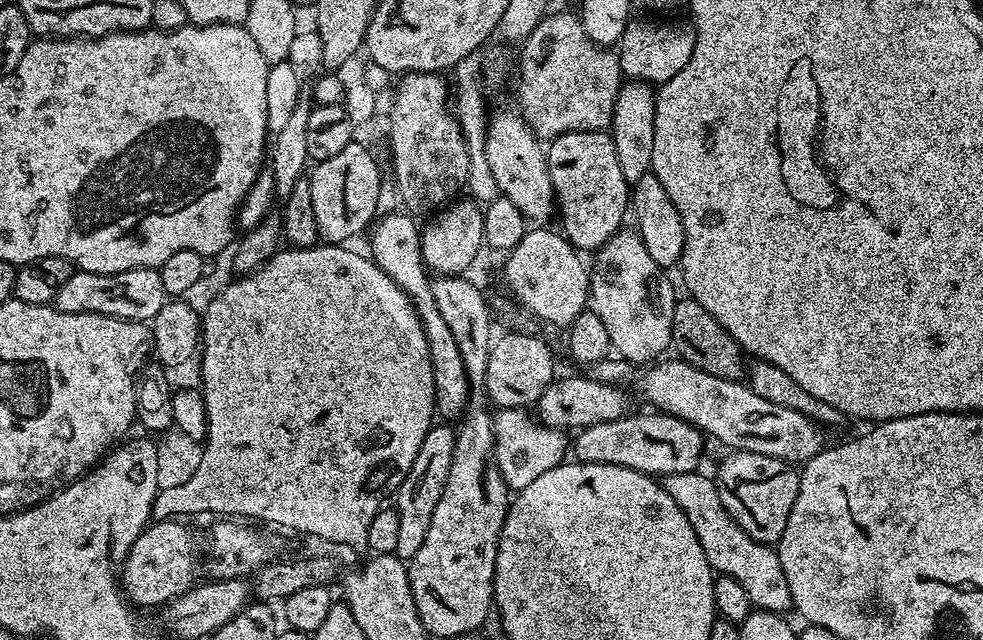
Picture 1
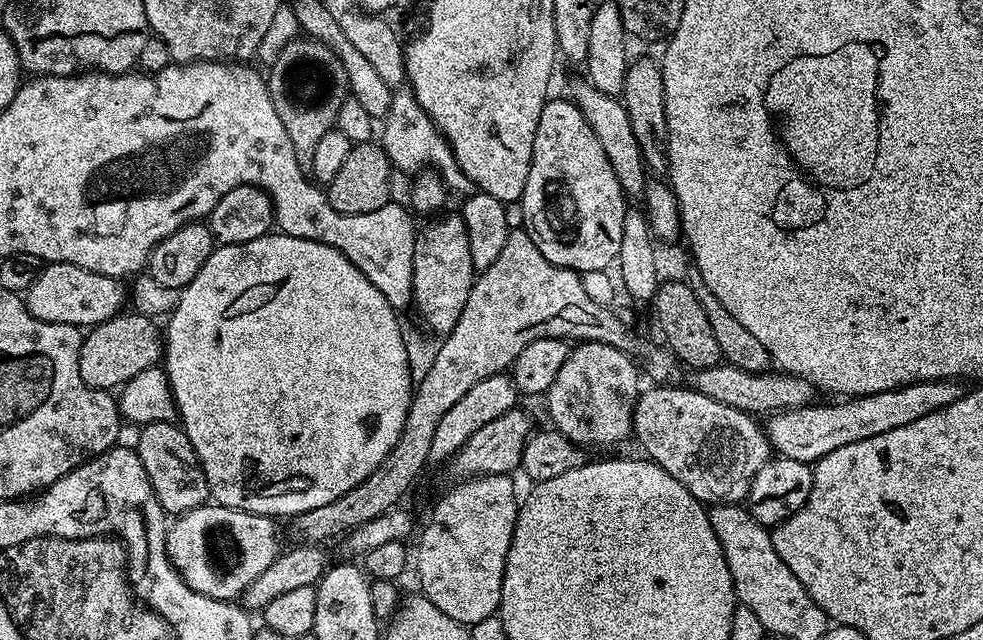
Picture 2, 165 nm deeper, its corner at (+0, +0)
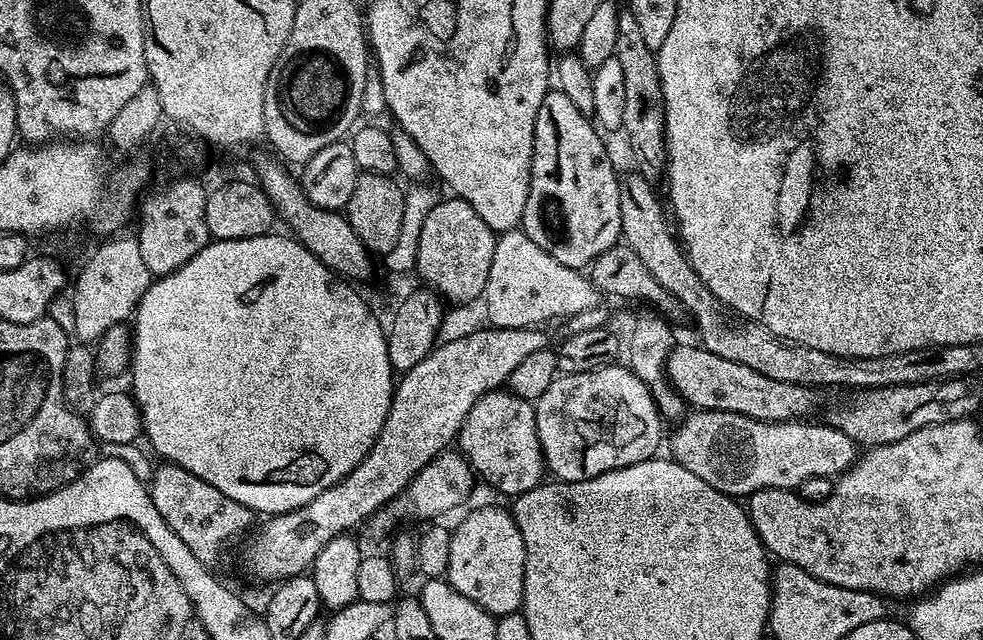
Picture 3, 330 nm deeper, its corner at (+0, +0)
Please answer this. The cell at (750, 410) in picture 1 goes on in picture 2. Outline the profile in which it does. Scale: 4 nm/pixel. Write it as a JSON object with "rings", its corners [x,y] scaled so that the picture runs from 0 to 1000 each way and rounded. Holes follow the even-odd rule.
{"rings":[[[943,594],[941,598],[924,600],[917,606],[911,606],[905,613],[894,613],[893,616],[885,616],[884,619],[873,619],[870,622],[859,622],[854,628],[846,628],[850,631],[832,631],[827,630],[825,634],[819,634],[814,638],[801,638],[798,642],[788,642],[780,652],[781,663],[779,661],[779,673],[781,677],[781,692],[785,695],[786,702],[799,719],[811,719],[817,725],[826,728],[830,720],[835,719],[840,709],[844,709],[848,703],[852,703],[852,697],[865,697],[865,691],[877,691],[877,684],[889,684],[892,678],[901,678],[901,672],[909,672],[916,666],[922,666],[925,659],[932,659],[934,653],[941,652],[942,647],[949,645],[950,641],[958,639],[963,633],[975,627],[976,622],[981,619],[983,611],[982,602],[978,595],[974,594]]]}

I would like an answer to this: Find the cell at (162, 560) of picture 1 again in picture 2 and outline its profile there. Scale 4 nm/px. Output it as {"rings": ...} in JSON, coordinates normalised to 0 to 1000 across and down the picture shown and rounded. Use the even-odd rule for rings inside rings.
{"rings":[[[219,784],[201,791],[197,797],[180,805],[169,831],[171,870],[181,891],[181,897],[201,928],[210,928],[219,938],[239,939],[247,933],[248,923],[256,914],[258,903],[275,884],[287,861],[282,814],[276,806],[263,806],[257,800],[247,800],[241,794],[231,794]]]}

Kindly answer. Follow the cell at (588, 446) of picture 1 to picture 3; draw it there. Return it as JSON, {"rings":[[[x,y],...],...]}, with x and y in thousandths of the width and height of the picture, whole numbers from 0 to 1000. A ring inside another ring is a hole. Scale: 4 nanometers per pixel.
{"rings":[[[520,609],[494,613],[490,622],[486,622],[478,647],[474,647],[474,659],[470,659],[468,667],[466,705],[487,748],[489,744],[498,761],[506,763],[516,778],[528,778],[536,769],[544,769],[555,744],[553,705],[545,670],[545,639]]]}

